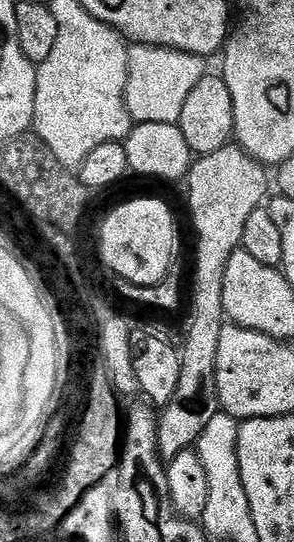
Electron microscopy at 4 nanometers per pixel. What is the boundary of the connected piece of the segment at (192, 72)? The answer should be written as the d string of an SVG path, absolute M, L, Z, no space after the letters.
M142 43L132 44L129 47L125 104L134 124L180 124L183 105L187 105L187 97L191 97L191 89L195 89L195 85L199 85L199 81L207 73L205 63L206 60L199 55Z

